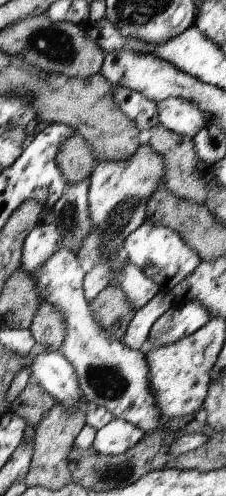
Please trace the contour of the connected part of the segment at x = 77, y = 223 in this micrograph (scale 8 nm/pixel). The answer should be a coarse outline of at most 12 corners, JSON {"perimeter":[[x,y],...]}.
{"perimeter":[[90,178],[67,187],[52,206],[62,246],[77,254],[93,230]]}

